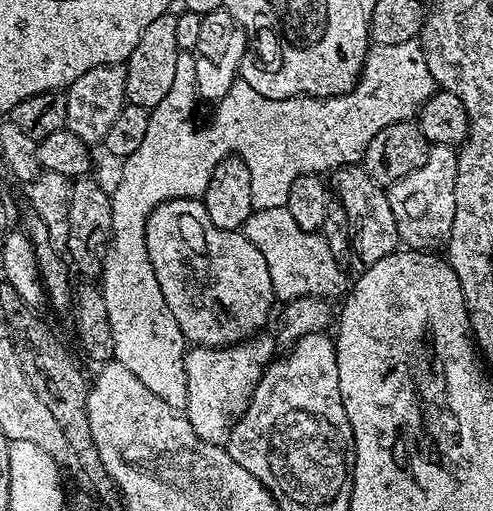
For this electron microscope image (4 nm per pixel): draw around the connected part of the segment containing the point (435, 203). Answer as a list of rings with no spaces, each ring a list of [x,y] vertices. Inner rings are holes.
[[[434,144],[427,154],[427,162],[419,170],[411,170],[401,180],[388,185],[391,214],[395,214],[397,235],[402,245],[413,250],[437,250],[444,245],[451,234],[451,222],[455,222],[455,178],[457,177],[458,149],[452,144]]]

